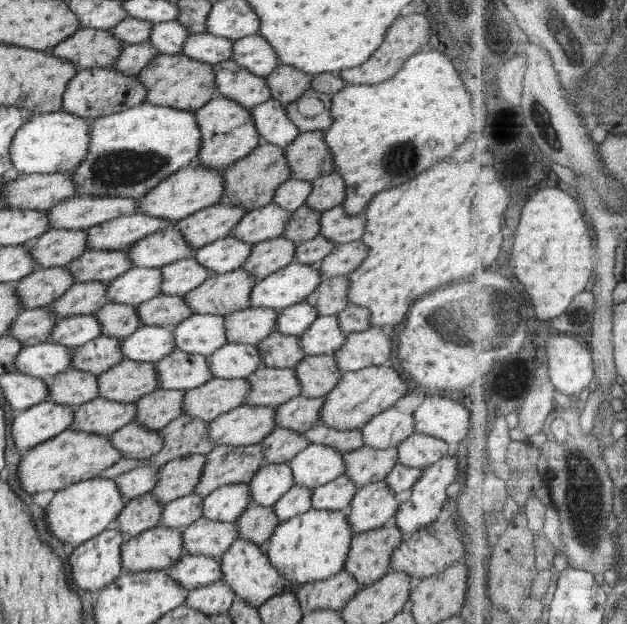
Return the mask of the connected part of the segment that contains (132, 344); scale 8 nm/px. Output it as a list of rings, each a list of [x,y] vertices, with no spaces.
[[[142,325],[133,334],[120,339],[120,351],[127,360],[157,362],[177,350],[173,326]]]

